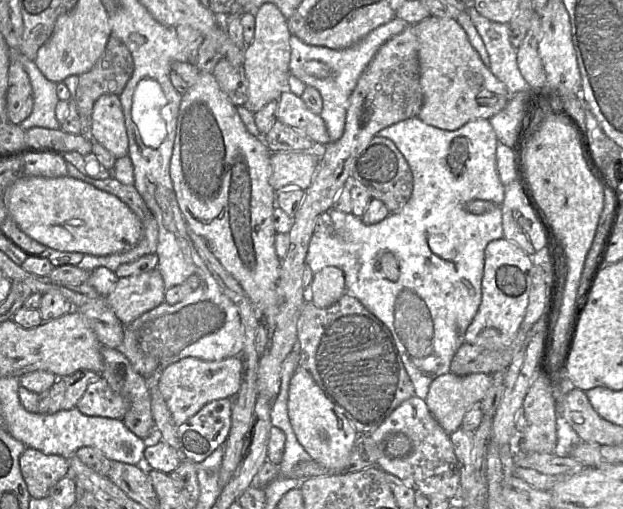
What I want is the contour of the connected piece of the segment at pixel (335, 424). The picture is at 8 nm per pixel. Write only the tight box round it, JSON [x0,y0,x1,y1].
[288,366,357,472]

